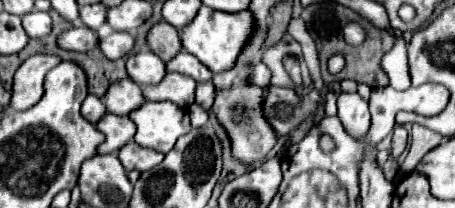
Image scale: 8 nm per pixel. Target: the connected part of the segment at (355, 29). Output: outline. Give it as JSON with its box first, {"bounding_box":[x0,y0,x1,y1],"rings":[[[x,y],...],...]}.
{"bounding_box":[344,22,366,46],"rings":[[[350,22],[348,28],[344,28],[344,38],[346,38],[348,44],[358,46],[358,44],[364,42],[364,38],[366,38],[366,30],[364,30],[358,22]]]}

